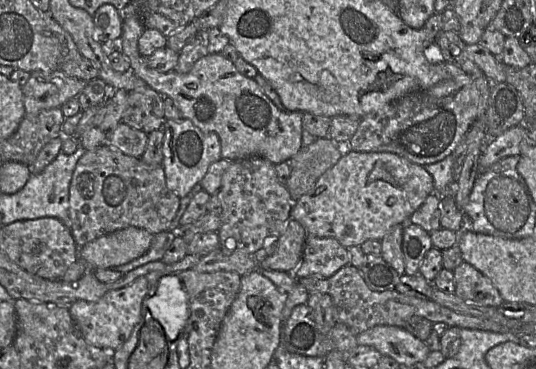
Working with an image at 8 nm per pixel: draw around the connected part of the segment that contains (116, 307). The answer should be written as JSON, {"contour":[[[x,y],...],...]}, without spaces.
{"contour":[[[187,254],[181,261],[167,265],[163,270],[138,277],[129,285],[111,290],[96,301],[76,301],[70,305],[69,313],[86,342],[108,352],[114,352],[131,336],[134,327],[140,321],[144,300],[149,291],[156,287],[159,279],[165,275],[193,269],[200,259],[198,255]]]}

